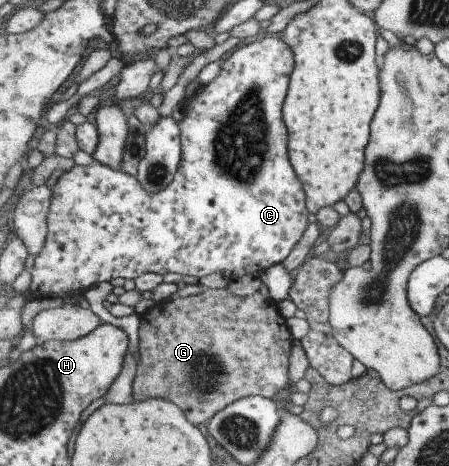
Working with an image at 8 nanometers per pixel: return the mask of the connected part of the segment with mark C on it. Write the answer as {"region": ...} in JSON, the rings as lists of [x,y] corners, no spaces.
{"region":[[[269,33],[259,40],[237,48],[221,66],[219,75],[207,85],[200,94],[191,98],[191,102],[185,110],[185,117],[181,123],[182,137],[182,160],[176,176],[162,192],[150,194],[136,176],[126,174],[122,169],[114,170],[109,166],[104,166],[95,161],[88,166],[77,163],[68,171],[64,171],[62,176],[53,186],[54,198],[50,206],[48,218],[47,244],[44,250],[35,257],[31,270],[33,279],[30,286],[29,297],[60,297],[66,300],[68,297],[82,294],[92,286],[98,286],[104,282],[110,282],[122,277],[136,279],[142,274],[156,272],[156,274],[180,274],[180,276],[194,276],[194,278],[204,278],[208,274],[220,272],[226,278],[242,278],[242,276],[259,277],[262,272],[271,266],[280,264],[286,260],[297,248],[298,242],[305,236],[306,229],[309,228],[310,211],[306,204],[305,183],[298,178],[297,170],[294,170],[293,162],[289,157],[289,130],[287,129],[284,117],[285,100],[289,93],[291,77],[294,66],[297,64],[293,47],[281,36],[281,34]]]}

